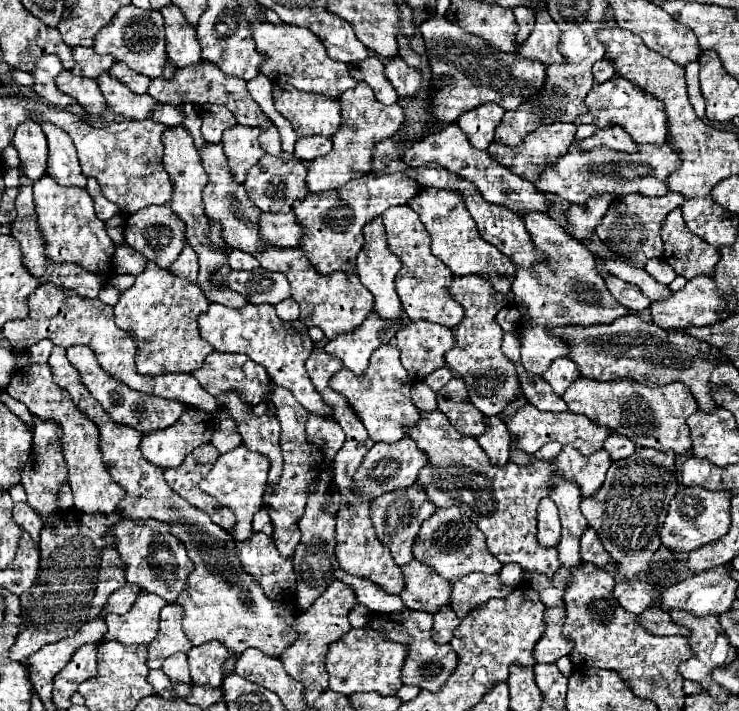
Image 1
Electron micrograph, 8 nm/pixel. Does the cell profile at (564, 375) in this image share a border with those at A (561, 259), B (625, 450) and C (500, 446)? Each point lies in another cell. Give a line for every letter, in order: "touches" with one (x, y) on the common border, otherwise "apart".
A: touches (552, 361)
B: apart
C: apart

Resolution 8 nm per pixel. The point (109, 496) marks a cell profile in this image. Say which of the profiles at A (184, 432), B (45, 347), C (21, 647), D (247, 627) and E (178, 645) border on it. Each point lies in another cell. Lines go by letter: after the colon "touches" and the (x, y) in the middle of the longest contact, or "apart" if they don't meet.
A: apart
B: touches (38, 364)
C: touches (92, 513)
D: touches (95, 428)
E: apart

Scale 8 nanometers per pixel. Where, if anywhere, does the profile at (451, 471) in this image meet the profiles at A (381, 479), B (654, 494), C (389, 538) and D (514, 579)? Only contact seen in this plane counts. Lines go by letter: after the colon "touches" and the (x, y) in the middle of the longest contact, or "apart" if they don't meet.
A: touches (423, 452)
B: touches (602, 482)
C: touches (425, 495)
D: touches (515, 564)

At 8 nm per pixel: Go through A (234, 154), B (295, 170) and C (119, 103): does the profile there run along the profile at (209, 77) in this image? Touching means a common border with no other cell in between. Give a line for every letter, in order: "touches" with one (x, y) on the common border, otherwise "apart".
A: touches (259, 135)
B: touches (273, 154)
C: touches (152, 97)

